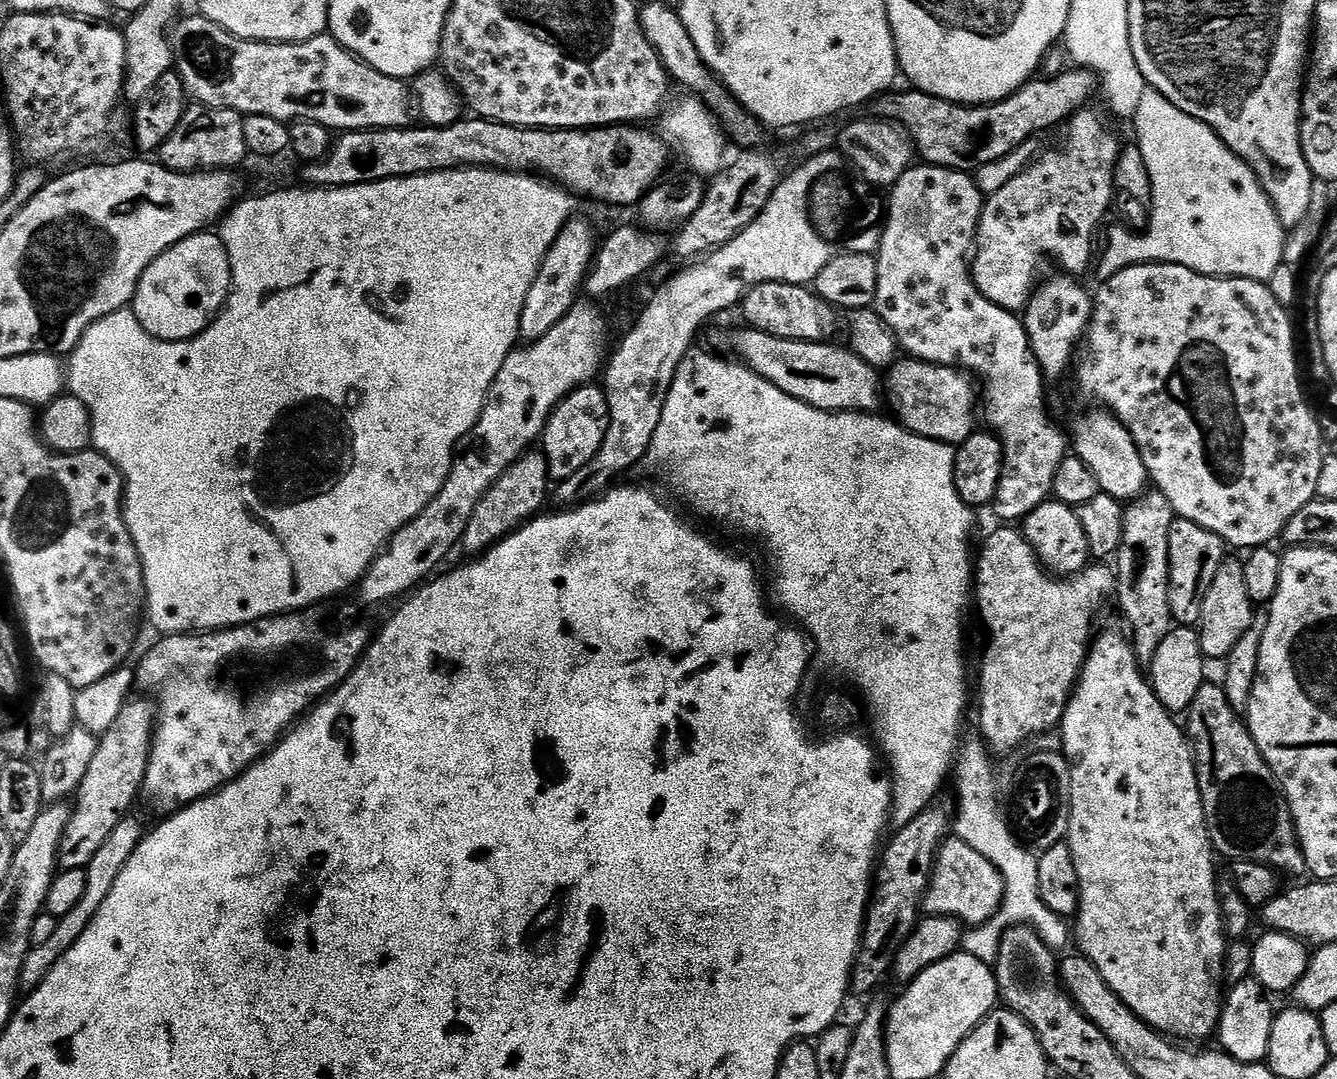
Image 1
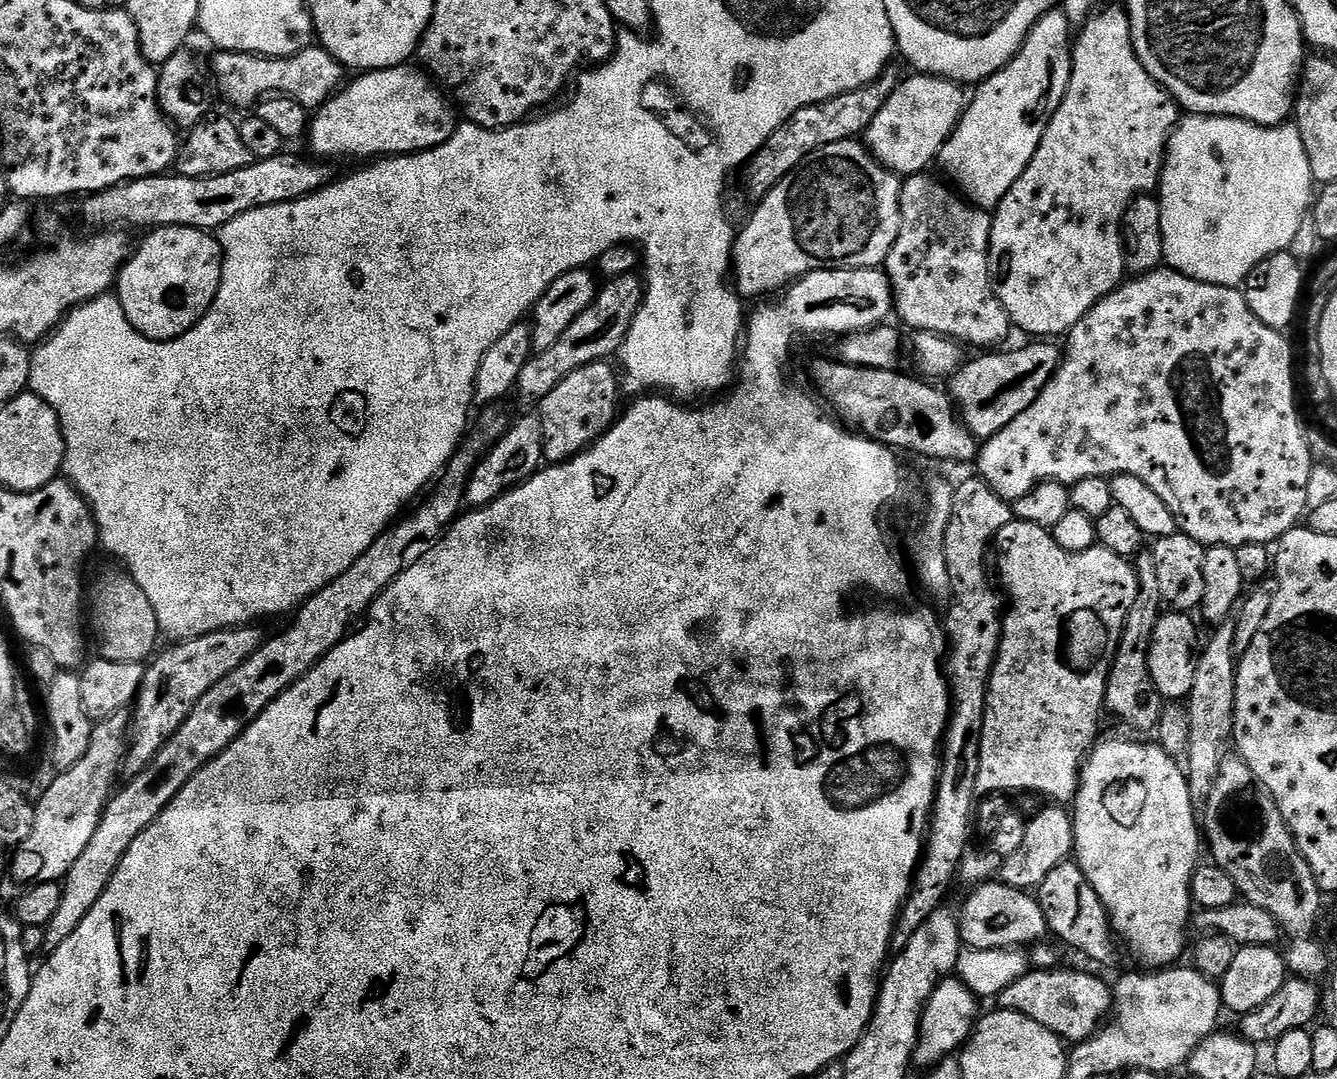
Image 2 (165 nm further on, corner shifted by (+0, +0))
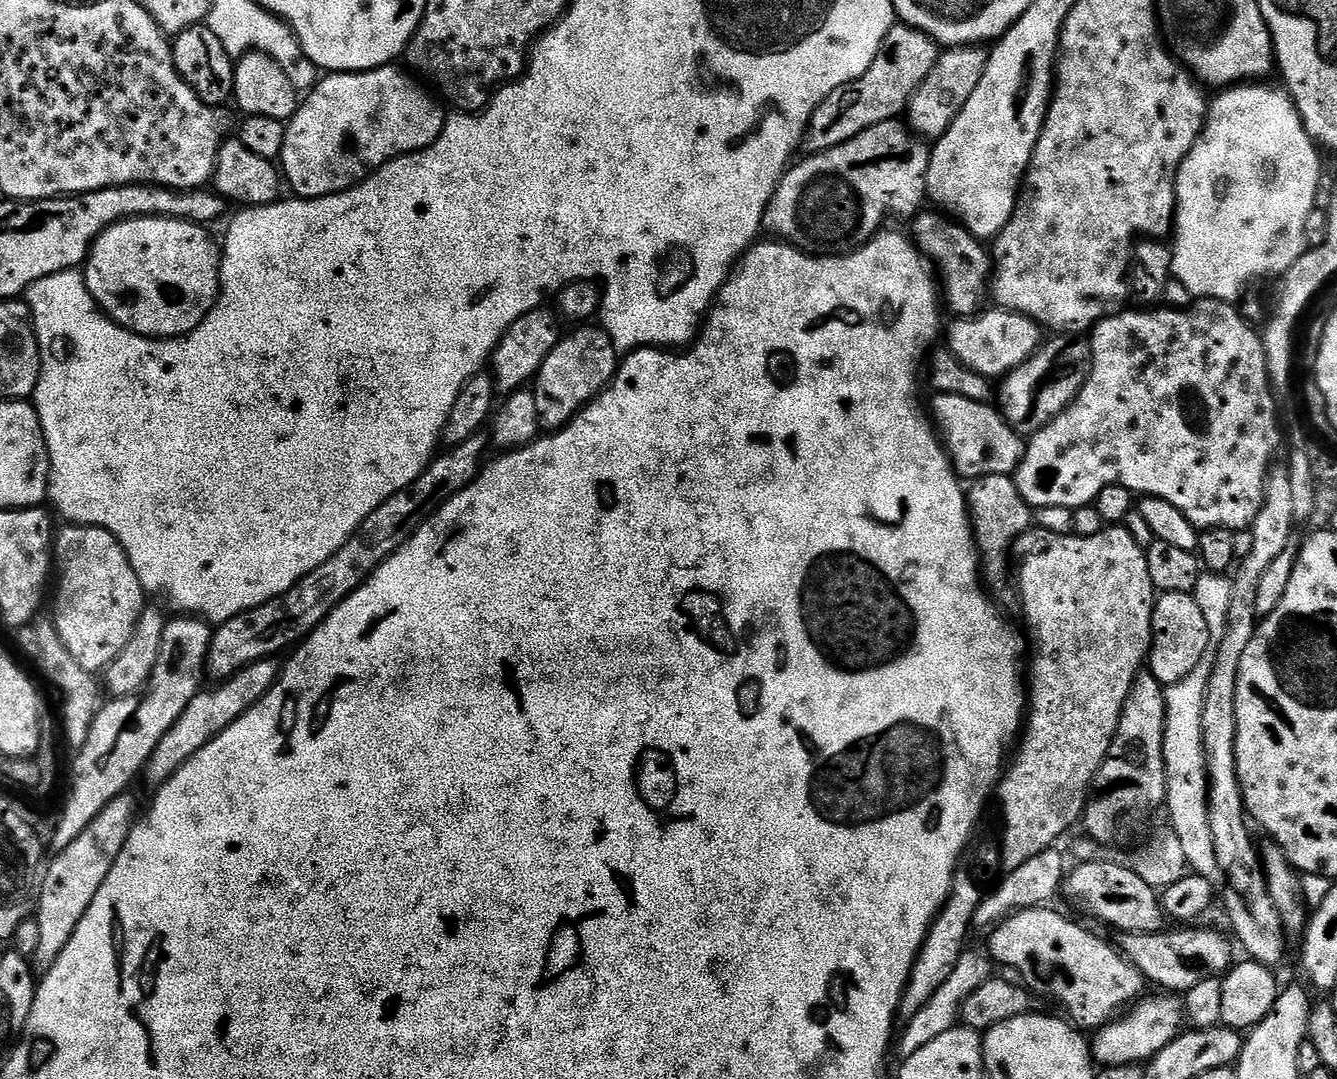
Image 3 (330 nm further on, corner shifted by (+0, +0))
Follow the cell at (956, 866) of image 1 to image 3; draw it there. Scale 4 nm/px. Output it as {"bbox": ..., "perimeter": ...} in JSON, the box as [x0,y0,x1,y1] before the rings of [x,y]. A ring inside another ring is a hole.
{"bbox":[986,906,1145,1029],"perimeter":[[[1052,906],[1016,912],[991,929],[989,936],[992,937],[986,947],[987,955],[997,965],[1005,964],[1024,976],[1023,983],[1037,997],[1049,996],[1068,1008],[1067,1015],[1081,1029],[1103,1028],[1111,1020],[1117,1019],[1121,1009],[1141,999],[1145,991],[1144,975],[1125,960],[1119,947],[1112,945],[1111,948],[1102,937],[1075,924],[1070,917],[1055,912]]]}

